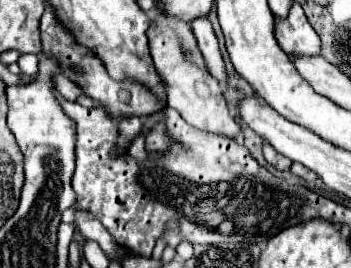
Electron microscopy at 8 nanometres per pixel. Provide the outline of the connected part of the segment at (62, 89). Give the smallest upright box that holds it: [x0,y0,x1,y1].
[55,75,83,101]

